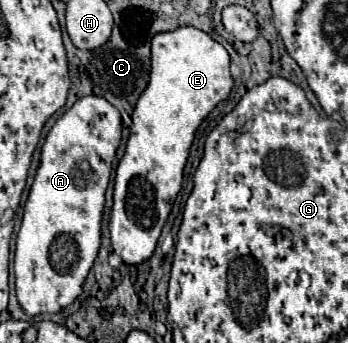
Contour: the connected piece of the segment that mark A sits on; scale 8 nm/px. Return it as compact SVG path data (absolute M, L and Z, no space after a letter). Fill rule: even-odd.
M100 96L80 98L56 124L50 128L42 146L42 160L36 172L30 196L24 204L22 226L16 236L16 298L28 318L46 312L60 312L68 308L82 292L82 284L98 256L102 212L106 202L106 188L112 174L112 160L122 142L122 118L120 112L104 102Z

